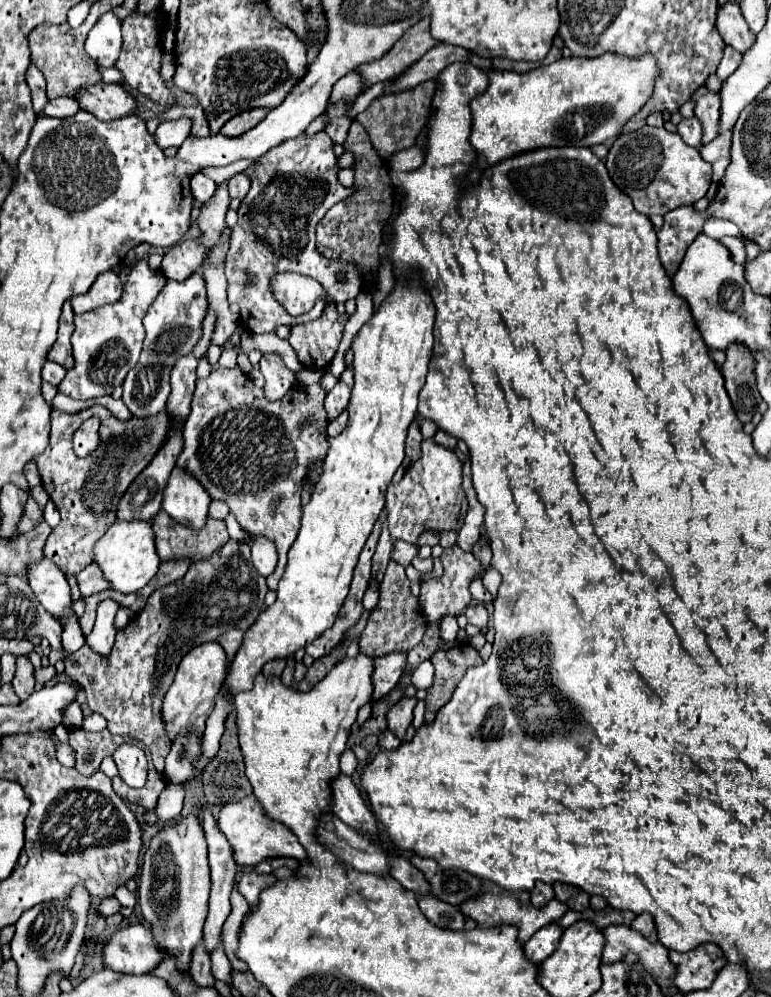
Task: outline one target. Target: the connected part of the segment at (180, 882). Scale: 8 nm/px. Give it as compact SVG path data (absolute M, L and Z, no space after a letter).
M195 813L181 819L181 825L171 833L157 833L151 839L151 847L143 855L141 883L139 883L139 907L143 919L153 925L157 945L177 957L181 967L189 969L189 959L195 943L203 935L203 923L207 917L209 899L209 865L207 865L207 841L201 821Z

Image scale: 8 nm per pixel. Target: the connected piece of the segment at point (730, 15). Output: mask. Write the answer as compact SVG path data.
M731 1L721 5L717 11L717 31L725 39L727 45L731 45L733 49L741 53L745 53L753 45L753 39L755 39L755 35L749 31L741 15L739 3L731 3Z

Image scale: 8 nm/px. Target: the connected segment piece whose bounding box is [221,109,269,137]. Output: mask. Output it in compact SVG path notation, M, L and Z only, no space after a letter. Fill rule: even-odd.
M253 109L253 111L243 111L241 115L233 117L231 121L227 121L223 127L221 127L221 135L225 137L235 137L235 135L241 135L249 129L253 129L257 123L261 123L261 119L267 115L269 111L261 111L261 109Z

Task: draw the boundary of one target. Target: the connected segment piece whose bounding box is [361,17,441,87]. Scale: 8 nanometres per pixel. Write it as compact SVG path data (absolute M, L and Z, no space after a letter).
M423 17L419 23L409 27L403 37L381 59L365 63L361 71L365 71L365 79L369 79L371 87L373 83L397 77L401 71L405 71L411 63L421 59L421 55L425 55L431 47L439 43L441 41L431 37L429 17Z

